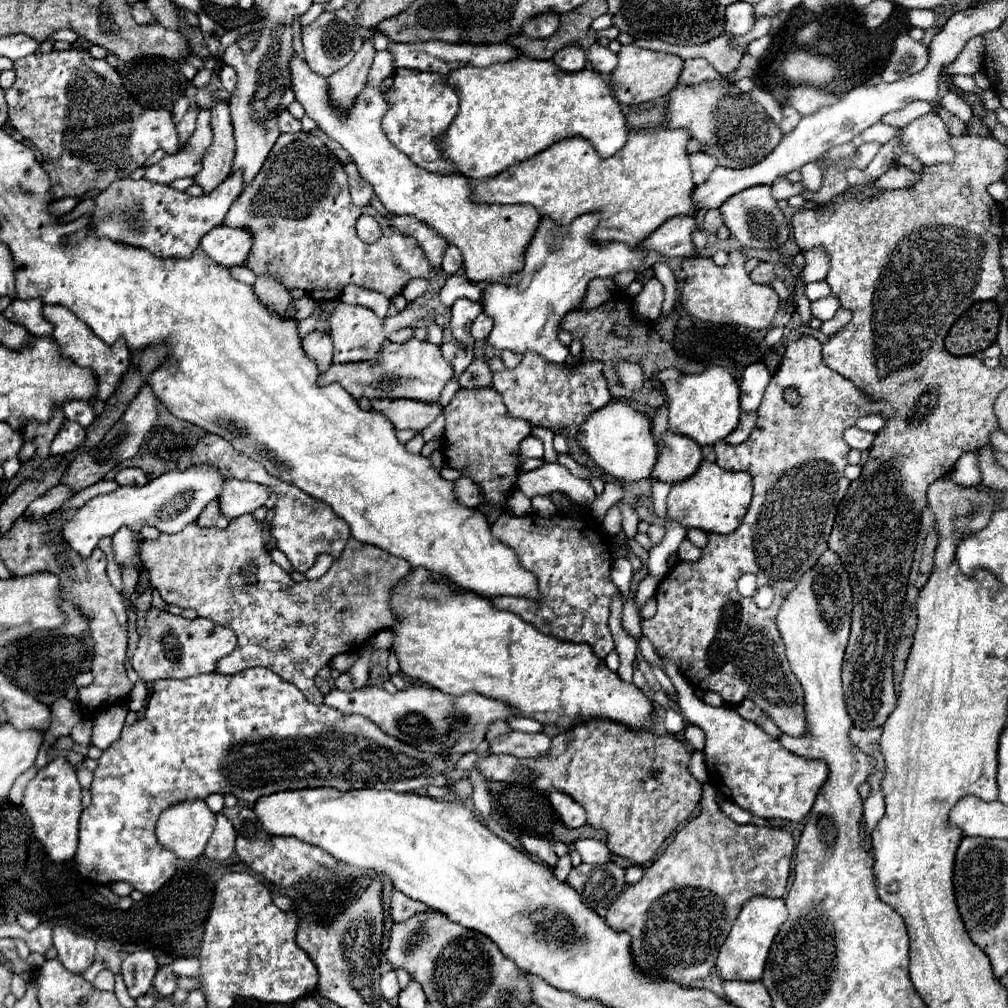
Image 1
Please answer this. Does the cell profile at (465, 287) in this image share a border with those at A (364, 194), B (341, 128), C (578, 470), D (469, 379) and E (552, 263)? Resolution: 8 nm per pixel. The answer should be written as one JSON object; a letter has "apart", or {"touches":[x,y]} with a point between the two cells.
{"A":"apart","B":{"touches":[470,280]},"C":"apart","D":"apart","E":{"touches":[483,294]}}

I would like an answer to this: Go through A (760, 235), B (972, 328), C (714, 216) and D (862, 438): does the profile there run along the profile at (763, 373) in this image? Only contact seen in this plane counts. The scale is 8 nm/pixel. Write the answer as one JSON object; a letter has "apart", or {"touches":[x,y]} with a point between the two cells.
{"A":"apart","B":"apart","C":"apart","D":"apart"}

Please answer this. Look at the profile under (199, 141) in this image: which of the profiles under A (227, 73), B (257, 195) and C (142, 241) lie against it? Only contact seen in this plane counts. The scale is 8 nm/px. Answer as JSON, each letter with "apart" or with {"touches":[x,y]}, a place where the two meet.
{"A":"apart","B":"apart","C":{"touches":[155,181]}}

